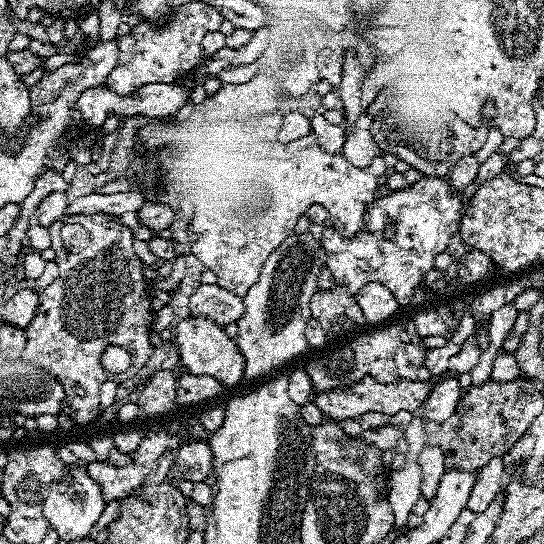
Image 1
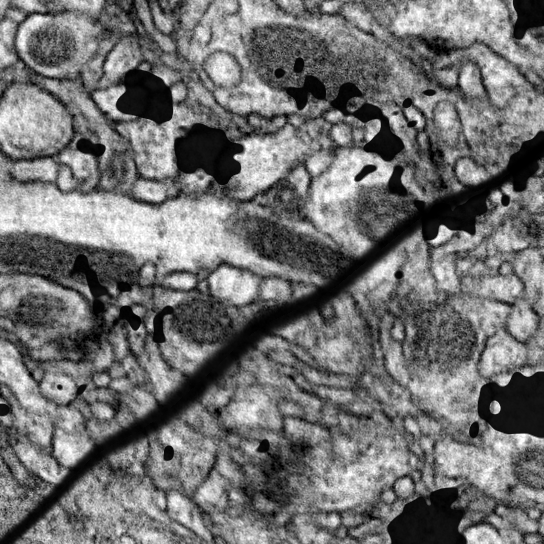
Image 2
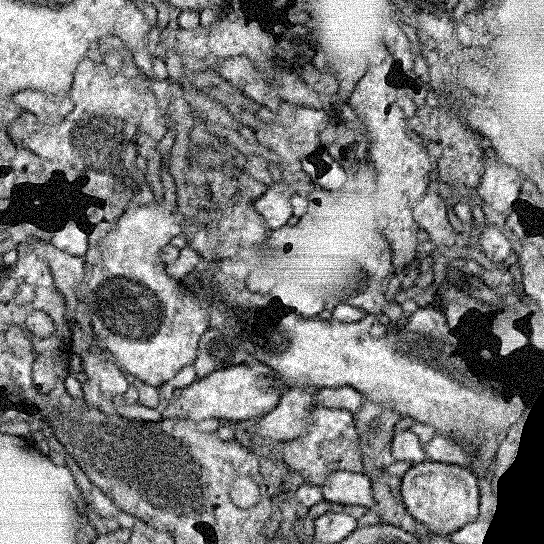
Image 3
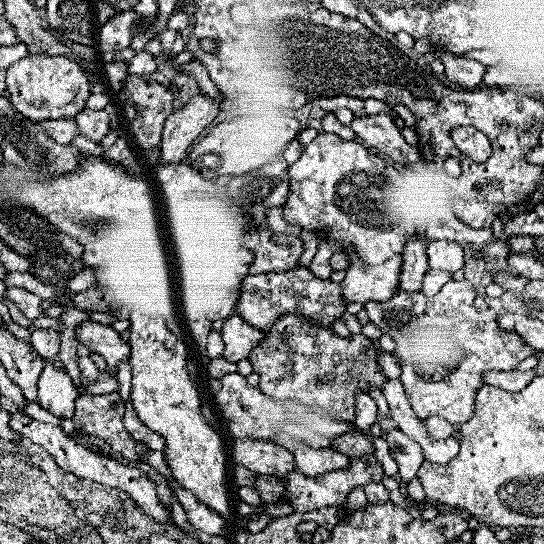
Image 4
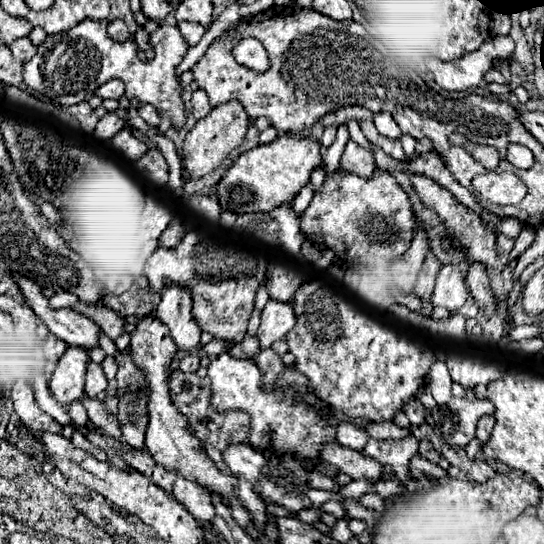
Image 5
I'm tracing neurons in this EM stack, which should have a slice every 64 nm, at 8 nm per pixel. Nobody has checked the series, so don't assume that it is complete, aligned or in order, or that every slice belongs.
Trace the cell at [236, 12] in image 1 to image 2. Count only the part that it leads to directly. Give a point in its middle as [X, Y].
[534, 196]

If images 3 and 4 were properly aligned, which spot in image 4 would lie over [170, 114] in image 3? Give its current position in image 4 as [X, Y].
[371, 400]

